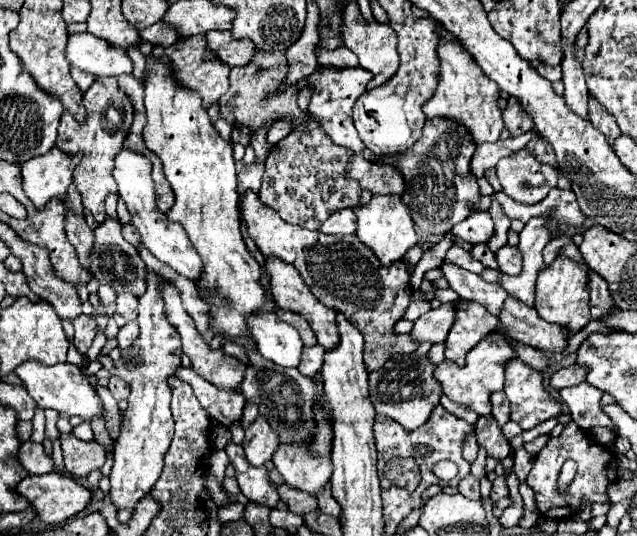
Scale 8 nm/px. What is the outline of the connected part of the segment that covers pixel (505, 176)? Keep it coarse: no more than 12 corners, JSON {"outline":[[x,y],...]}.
{"outline":[[525,148],[497,164],[503,192],[541,202],[561,172]]}

